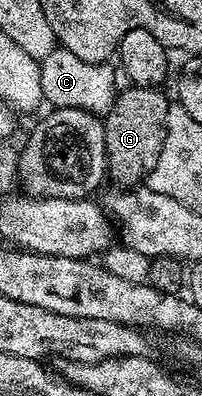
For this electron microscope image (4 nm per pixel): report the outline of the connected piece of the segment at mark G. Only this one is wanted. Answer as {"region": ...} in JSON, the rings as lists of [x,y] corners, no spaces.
{"region":[[[126,86],[118,94],[113,103],[112,111],[104,116],[105,124],[105,170],[110,180],[117,182],[121,189],[133,189],[148,180],[151,169],[155,169],[159,161],[159,153],[163,153],[163,145],[167,137],[167,113],[171,106],[171,99],[164,95],[164,90],[155,87]]]}

